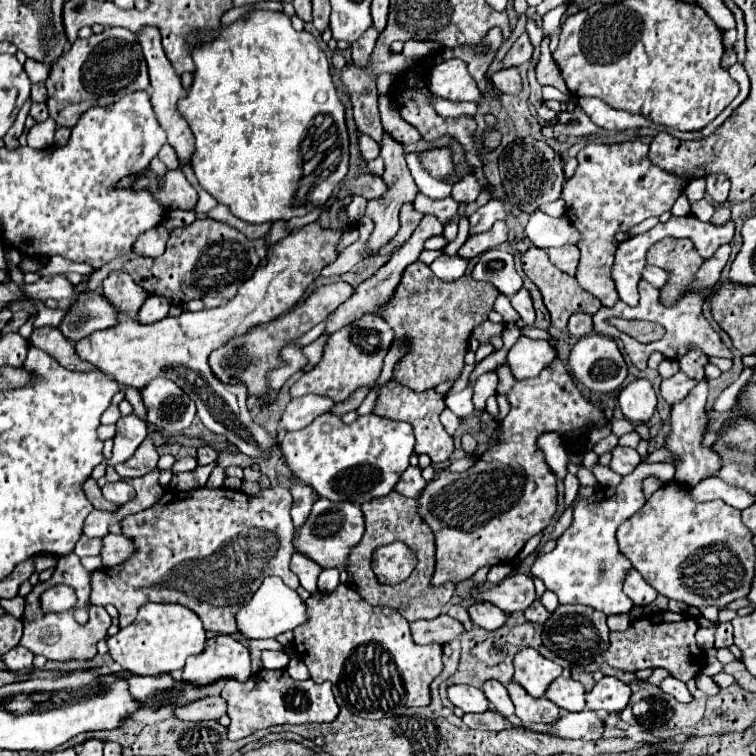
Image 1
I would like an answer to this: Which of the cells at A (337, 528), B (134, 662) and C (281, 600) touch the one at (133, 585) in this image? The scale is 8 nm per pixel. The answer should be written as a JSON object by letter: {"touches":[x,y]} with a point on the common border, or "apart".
{"A":{"touches":[292,541]},"B":{"touches":[170,603]},"C":{"touches":[255,592]}}

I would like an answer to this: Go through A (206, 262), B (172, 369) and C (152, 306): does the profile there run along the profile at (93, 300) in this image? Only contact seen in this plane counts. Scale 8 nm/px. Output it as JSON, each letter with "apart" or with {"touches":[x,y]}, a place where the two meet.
{"A":{"touches":[89,290]},"B":{"touches":[99,330]},"C":"apart"}

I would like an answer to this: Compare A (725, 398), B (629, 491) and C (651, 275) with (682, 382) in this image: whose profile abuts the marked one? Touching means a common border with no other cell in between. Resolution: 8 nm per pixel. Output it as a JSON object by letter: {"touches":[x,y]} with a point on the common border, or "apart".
{"A":"apart","B":"apart","C":"apart"}

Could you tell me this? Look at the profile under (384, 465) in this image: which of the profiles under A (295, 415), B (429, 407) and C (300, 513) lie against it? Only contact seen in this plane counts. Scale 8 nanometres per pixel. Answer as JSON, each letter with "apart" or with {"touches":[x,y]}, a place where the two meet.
{"A":{"touches":[307,425]},"B":{"touches":[400,421]},"C":{"touches":[306,484]}}

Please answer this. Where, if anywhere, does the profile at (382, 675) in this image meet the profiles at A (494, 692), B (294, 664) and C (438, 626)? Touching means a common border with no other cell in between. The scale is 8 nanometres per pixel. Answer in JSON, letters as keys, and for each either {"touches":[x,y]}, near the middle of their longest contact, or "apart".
{"A":"apart","B":{"touches":[303,664]},"C":{"touches":[420,644]}}

